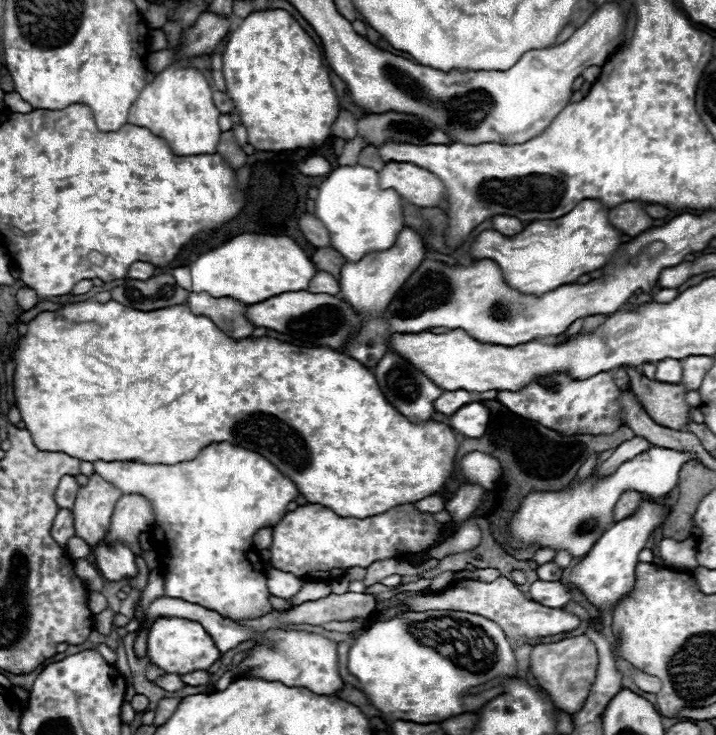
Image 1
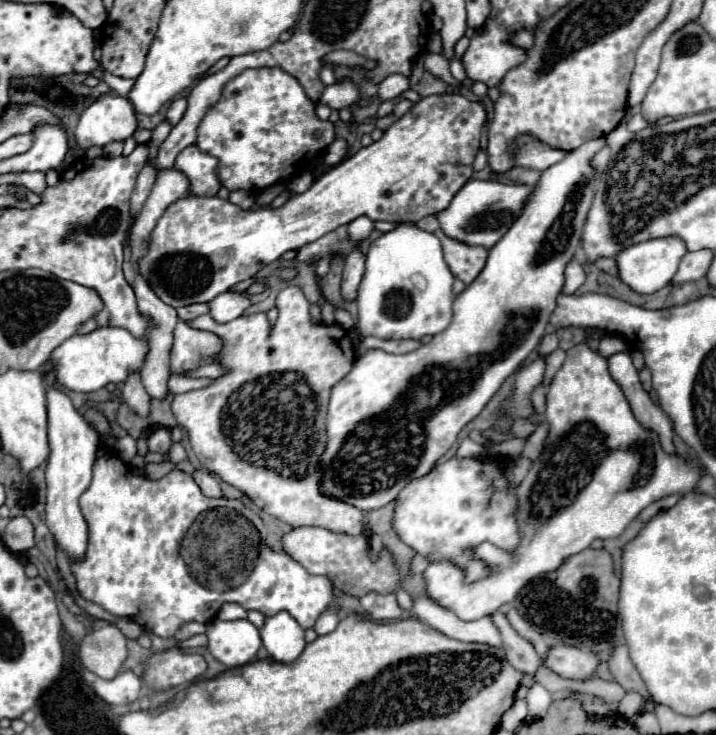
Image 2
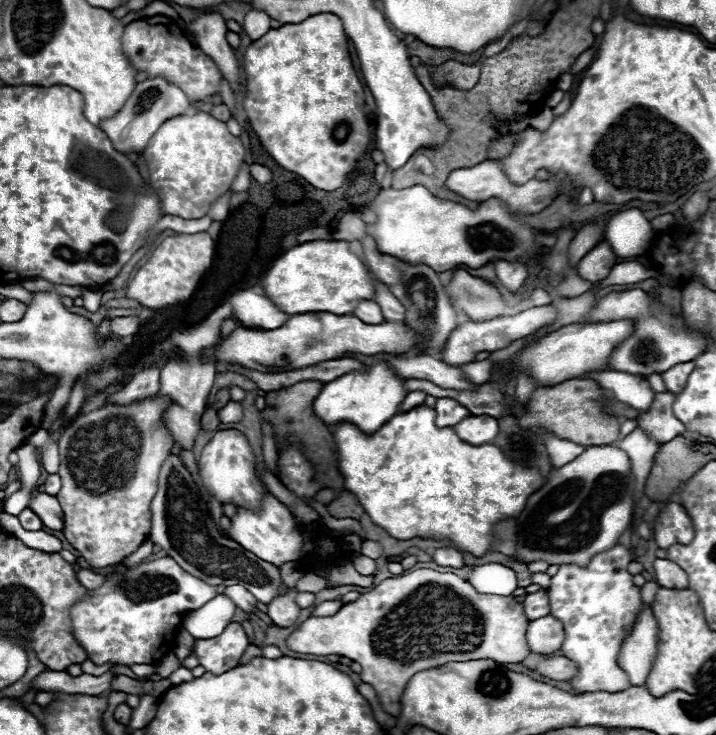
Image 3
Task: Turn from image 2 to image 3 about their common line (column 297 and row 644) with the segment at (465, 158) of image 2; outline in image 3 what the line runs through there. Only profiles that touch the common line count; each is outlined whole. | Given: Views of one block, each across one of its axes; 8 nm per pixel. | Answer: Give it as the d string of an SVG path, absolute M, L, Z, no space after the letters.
M230 622L220 636L208 640L196 640L194 654L200 666L206 668L206 672L224 674L238 666L248 644L250 642L244 628L238 622Z

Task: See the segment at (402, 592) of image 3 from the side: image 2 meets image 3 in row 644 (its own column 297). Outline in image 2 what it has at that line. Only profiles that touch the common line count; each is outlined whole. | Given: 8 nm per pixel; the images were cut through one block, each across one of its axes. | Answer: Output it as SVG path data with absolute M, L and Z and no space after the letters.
M298 286L284 288L276 298L276 308L278 320L274 328L270 328L268 318L262 312L250 316L244 314L226 324L214 324L214 320L204 314L188 324L190 328L212 332L222 340L216 364L220 364L226 372L210 386L176 394L172 400L174 418L182 428L186 428L190 446L202 466L242 490L264 512L294 528L320 526L342 534L362 534L362 510L350 508L350 504L342 504L340 500L330 500L318 492L318 480L322 476L322 472L318 472L318 456L322 454L322 448L326 448L326 408L330 388L338 384L338 380L342 380L354 364L352 342L338 324L326 326L312 322L308 312L310 304Z

